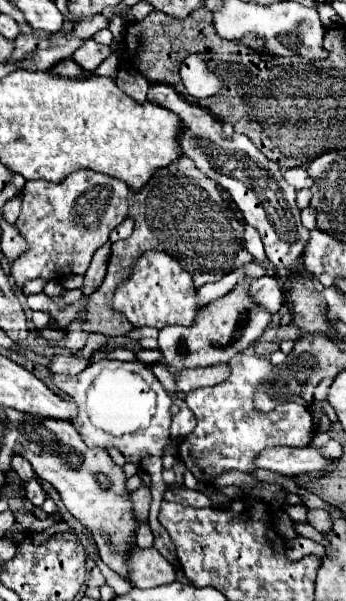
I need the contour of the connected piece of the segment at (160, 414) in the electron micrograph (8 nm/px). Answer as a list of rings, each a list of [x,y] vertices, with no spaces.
[[[98,360],[76,376],[70,374],[52,374],[52,382],[76,402],[78,414],[72,420],[76,432],[86,442],[86,446],[102,446],[102,448],[118,448],[126,462],[140,466],[152,478],[152,504],[150,504],[150,528],[154,532],[154,548],[162,552],[170,564],[180,568],[176,558],[176,548],[168,536],[168,532],[158,522],[158,508],[162,502],[162,494],[166,492],[166,484],[162,480],[162,456],[168,446],[174,444],[170,438],[170,406],[172,398],[156,380],[150,366],[134,360],[134,362],[118,362],[118,360]]]

